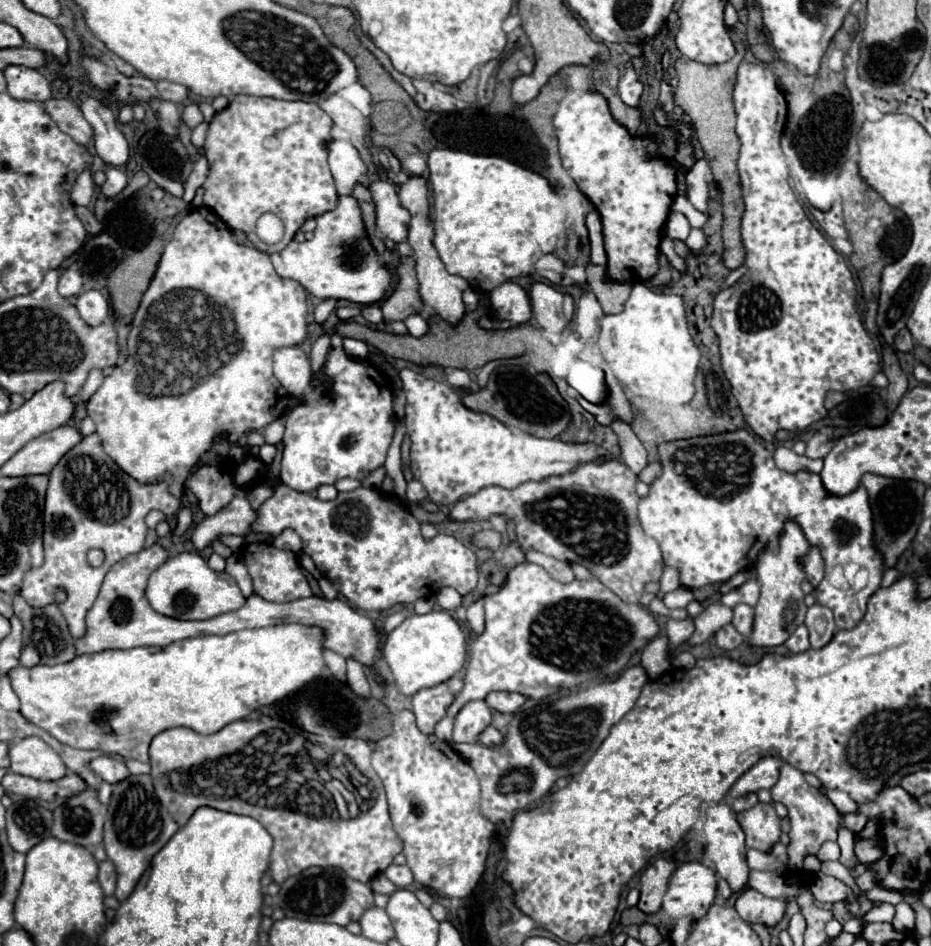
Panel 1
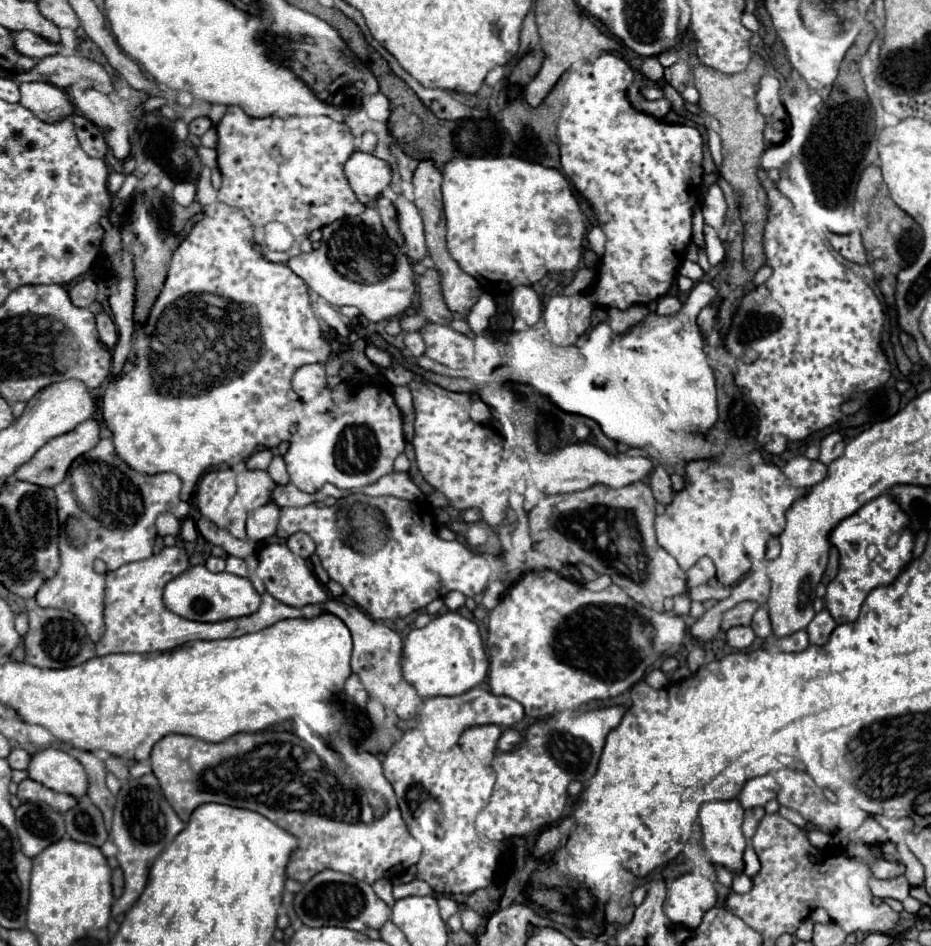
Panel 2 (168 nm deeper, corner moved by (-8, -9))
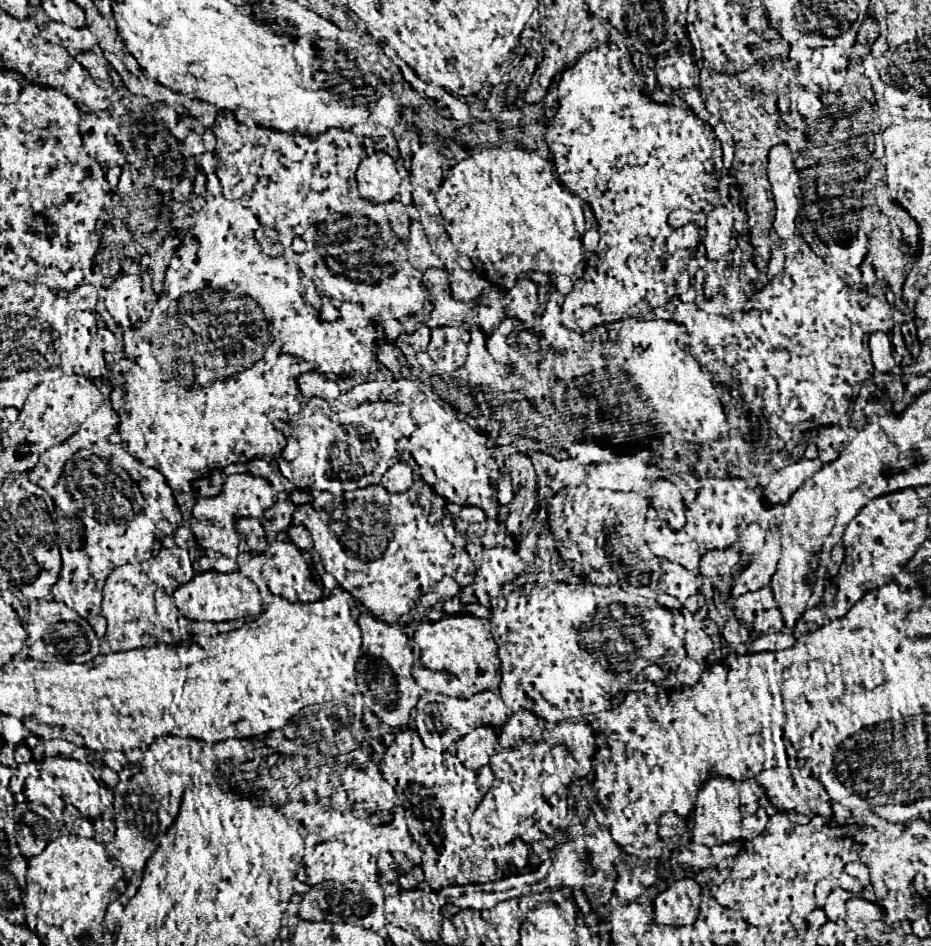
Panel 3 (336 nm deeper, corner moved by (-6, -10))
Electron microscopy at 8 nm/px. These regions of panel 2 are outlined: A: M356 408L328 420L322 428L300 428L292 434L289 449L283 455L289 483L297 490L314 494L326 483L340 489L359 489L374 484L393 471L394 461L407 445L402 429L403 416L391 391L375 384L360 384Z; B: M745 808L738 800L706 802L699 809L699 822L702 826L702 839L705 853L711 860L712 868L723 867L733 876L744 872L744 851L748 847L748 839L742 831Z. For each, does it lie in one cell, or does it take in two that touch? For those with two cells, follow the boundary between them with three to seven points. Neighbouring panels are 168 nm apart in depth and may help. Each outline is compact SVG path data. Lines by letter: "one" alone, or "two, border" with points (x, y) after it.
A: one
B: one

